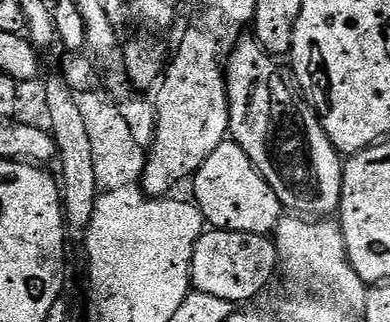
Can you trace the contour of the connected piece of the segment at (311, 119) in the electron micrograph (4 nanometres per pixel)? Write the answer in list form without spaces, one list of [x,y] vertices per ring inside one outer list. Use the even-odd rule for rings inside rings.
[[[242,33],[237,39],[234,52],[228,55],[224,63],[226,96],[230,102],[229,134],[233,142],[240,144],[244,153],[248,153],[248,157],[256,165],[258,172],[266,178],[287,212],[297,213],[302,217],[337,216],[342,205],[343,156],[324,133],[322,120],[314,112],[314,108],[304,101],[297,82],[290,77],[285,79],[278,72],[279,60],[269,55],[253,34]]]

